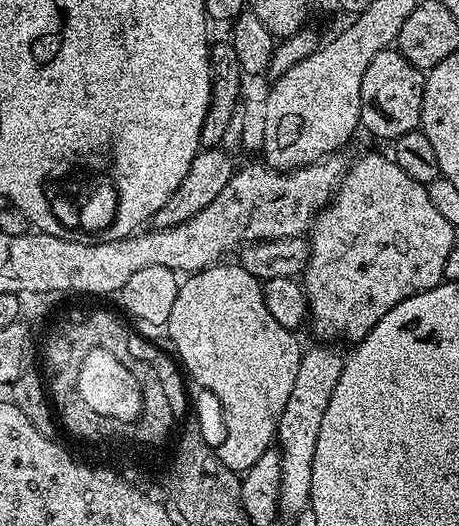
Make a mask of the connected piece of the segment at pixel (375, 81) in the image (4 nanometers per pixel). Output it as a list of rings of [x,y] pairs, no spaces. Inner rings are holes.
[[[384,48],[375,54],[375,58],[371,58],[371,66],[367,66],[367,74],[363,74],[363,86],[359,90],[360,127],[386,142],[397,140],[408,132],[418,131],[421,127],[425,78],[426,73],[422,69],[407,62],[407,58],[403,58],[403,54],[393,48]]]

